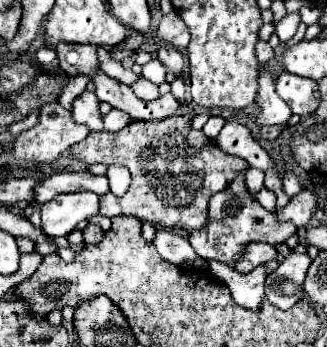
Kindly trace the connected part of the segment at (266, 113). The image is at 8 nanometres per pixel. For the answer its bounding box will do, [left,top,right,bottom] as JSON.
[255,66,291,126]

